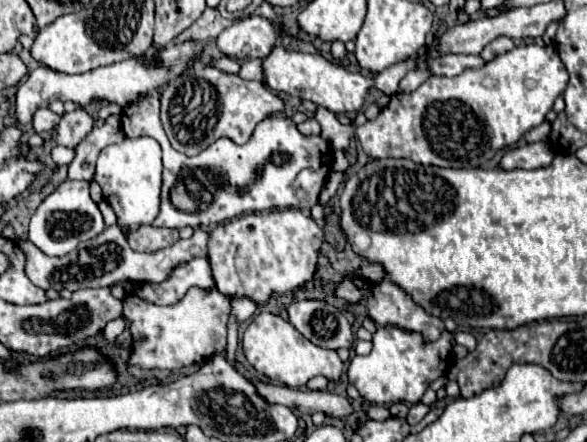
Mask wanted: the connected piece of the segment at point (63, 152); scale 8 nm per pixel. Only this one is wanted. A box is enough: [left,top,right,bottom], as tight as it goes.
[53,145,75,165]

